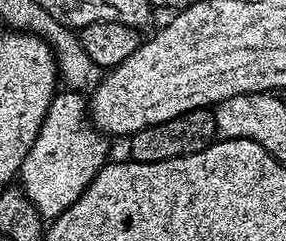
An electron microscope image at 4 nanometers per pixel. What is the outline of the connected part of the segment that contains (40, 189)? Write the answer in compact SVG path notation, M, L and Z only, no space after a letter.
M80 93L54 94L19 175L20 189L25 191L31 204L35 204L42 219L58 218L79 200L94 176L107 164L109 142L110 139L93 125L87 113L86 99Z

